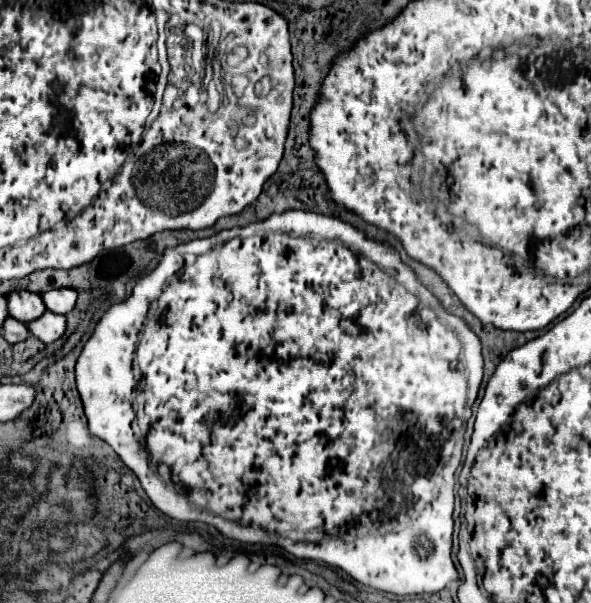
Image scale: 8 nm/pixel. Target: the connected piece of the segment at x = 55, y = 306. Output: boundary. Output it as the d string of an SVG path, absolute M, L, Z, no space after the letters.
M60 288L60 290L50 290L50 292L42 292L42 302L50 312L56 314L66 314L74 308L76 304L76 290L72 288Z

